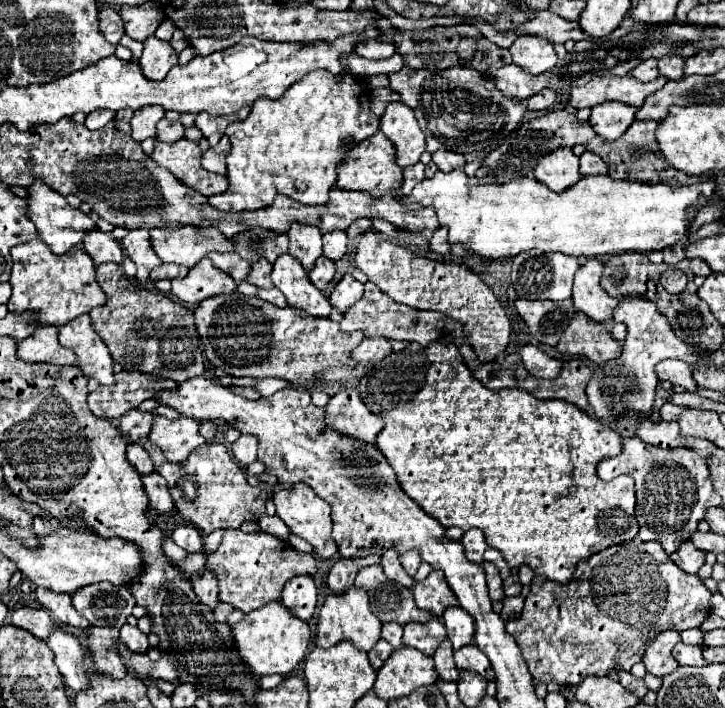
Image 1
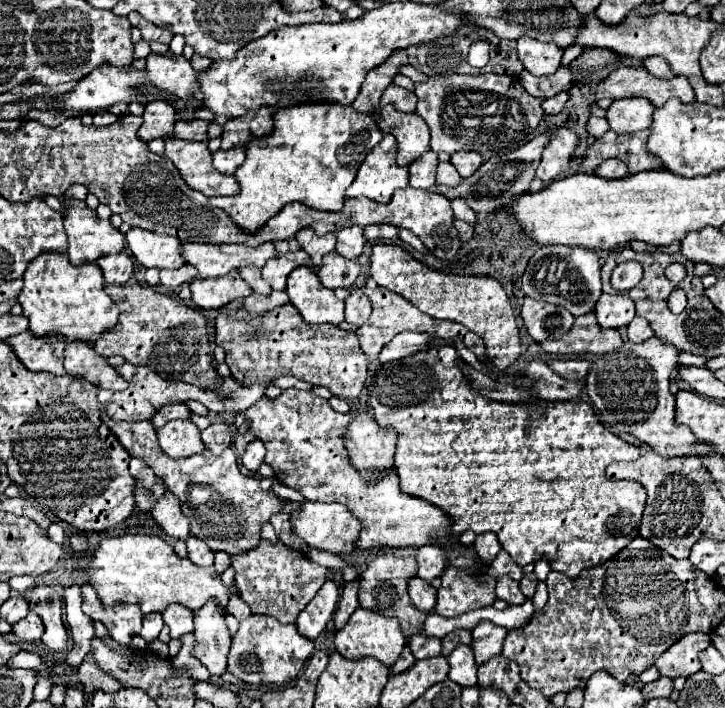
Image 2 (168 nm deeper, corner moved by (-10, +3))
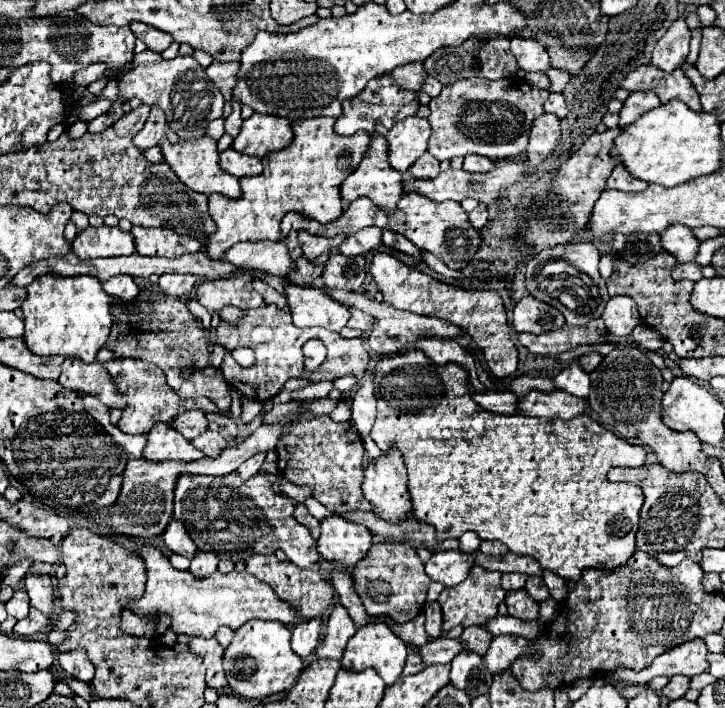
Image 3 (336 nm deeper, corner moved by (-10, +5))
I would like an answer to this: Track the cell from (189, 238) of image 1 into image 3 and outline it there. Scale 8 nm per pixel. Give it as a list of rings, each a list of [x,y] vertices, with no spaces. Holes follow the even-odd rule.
[[[257,241],[257,243],[237,243],[225,251],[223,261],[239,269],[265,271],[269,275],[287,275],[291,271],[293,259],[287,253],[283,241]]]

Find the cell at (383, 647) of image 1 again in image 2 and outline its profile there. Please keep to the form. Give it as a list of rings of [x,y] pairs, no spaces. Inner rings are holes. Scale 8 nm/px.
[[[405,647],[405,649],[403,649],[403,653],[401,653],[401,657],[397,659],[397,663],[391,667],[391,673],[393,673],[393,675],[397,675],[397,673],[403,673],[403,671],[411,669],[411,665],[413,665],[413,663],[415,663],[415,657],[411,655],[409,647]]]

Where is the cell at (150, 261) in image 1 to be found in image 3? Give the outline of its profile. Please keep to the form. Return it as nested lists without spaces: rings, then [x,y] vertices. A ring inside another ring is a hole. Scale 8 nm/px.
[[[133,227],[131,233],[135,237],[135,249],[139,255],[157,255],[157,257],[175,259],[185,253],[195,253],[201,249],[201,243],[197,239],[187,239],[163,227],[157,229]]]

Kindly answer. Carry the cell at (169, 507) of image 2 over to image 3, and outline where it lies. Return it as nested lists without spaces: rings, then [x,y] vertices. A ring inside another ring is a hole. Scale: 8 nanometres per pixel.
[[[171,519],[169,525],[165,527],[163,531],[163,541],[165,545],[173,551],[173,553],[179,553],[179,555],[185,555],[191,559],[191,555],[197,551],[193,539],[189,537],[187,529],[183,527],[183,523],[179,523],[177,519]]]

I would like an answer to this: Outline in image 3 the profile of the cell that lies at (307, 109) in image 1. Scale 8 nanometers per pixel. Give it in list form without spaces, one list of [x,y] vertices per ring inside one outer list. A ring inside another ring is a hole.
[[[333,117],[295,119],[291,123],[295,135],[293,141],[263,157],[261,175],[239,179],[243,189],[241,199],[229,199],[217,193],[209,197],[209,213],[217,225],[215,235],[207,241],[207,255],[211,259],[221,259],[223,253],[239,241],[281,241],[279,225],[283,215],[289,211],[303,213],[319,223],[331,223],[343,213],[341,183],[355,171],[355,167],[359,167],[373,135],[357,131],[343,137],[333,131],[333,125]]]

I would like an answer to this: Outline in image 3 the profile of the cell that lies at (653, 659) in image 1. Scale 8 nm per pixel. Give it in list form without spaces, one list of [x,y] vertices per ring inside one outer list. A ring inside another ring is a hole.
[[[693,639],[687,641],[679,647],[673,647],[671,651],[659,655],[647,669],[635,673],[635,671],[619,671],[619,675],[609,675],[607,681],[617,685],[617,683],[647,683],[655,675],[701,675],[707,671],[707,645],[703,639]]]

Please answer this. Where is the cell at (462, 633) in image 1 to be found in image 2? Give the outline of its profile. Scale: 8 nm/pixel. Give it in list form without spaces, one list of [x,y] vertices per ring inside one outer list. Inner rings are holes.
[[[481,621],[475,629],[471,629],[473,633],[473,651],[475,651],[475,661],[479,665],[483,665],[483,661],[489,661],[491,657],[499,655],[503,649],[503,641],[507,637],[507,629],[499,627],[495,623],[489,621]]]

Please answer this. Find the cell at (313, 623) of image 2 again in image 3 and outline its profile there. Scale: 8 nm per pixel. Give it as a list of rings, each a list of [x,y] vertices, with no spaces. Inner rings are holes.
[[[315,617],[315,619],[309,619],[305,623],[299,623],[293,629],[291,647],[293,647],[293,651],[299,651],[299,655],[303,659],[307,659],[317,649],[319,635],[321,635],[321,625],[323,625],[321,617]]]

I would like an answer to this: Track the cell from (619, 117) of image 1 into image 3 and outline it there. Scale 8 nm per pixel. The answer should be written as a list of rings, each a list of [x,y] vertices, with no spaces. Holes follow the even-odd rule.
[[[635,91],[627,97],[627,101],[623,103],[623,109],[619,111],[619,127],[627,127],[631,123],[637,121],[639,115],[643,115],[649,109],[659,107],[659,97],[653,91]]]

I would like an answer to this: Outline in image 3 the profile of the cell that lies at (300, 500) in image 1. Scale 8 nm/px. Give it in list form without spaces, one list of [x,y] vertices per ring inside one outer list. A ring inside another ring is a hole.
[[[337,513],[321,519],[319,523],[321,537],[317,539],[317,551],[323,559],[337,561],[343,567],[355,567],[355,563],[361,561],[373,545],[373,537],[367,527],[347,521]]]

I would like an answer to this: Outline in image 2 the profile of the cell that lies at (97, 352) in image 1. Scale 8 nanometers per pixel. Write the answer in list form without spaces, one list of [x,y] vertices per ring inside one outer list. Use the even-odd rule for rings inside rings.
[[[79,341],[67,343],[63,367],[71,379],[85,379],[109,391],[127,389],[127,381],[113,367],[107,365],[105,357],[93,351],[93,345],[79,343]]]

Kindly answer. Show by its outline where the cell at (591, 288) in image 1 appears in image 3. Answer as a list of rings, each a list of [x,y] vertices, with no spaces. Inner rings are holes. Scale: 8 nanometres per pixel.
[[[611,297],[605,305],[601,319],[607,325],[607,331],[613,335],[629,335],[639,323],[637,305],[631,297]]]

